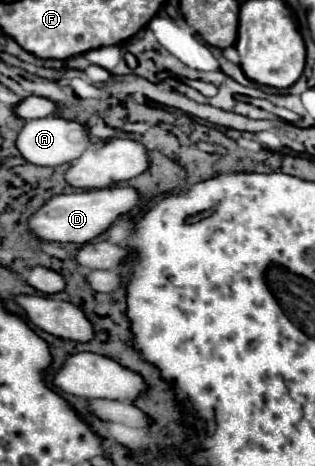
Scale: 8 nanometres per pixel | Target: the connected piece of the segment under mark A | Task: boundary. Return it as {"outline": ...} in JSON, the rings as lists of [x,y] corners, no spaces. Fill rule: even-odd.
{"outline":[[[50,115],[50,117],[26,121],[26,125],[22,127],[16,139],[16,147],[22,153],[22,157],[34,165],[60,167],[64,163],[72,163],[74,159],[78,159],[78,155],[82,155],[82,151],[90,147],[90,139],[84,125],[80,125],[78,121],[68,121],[64,117]]]}

